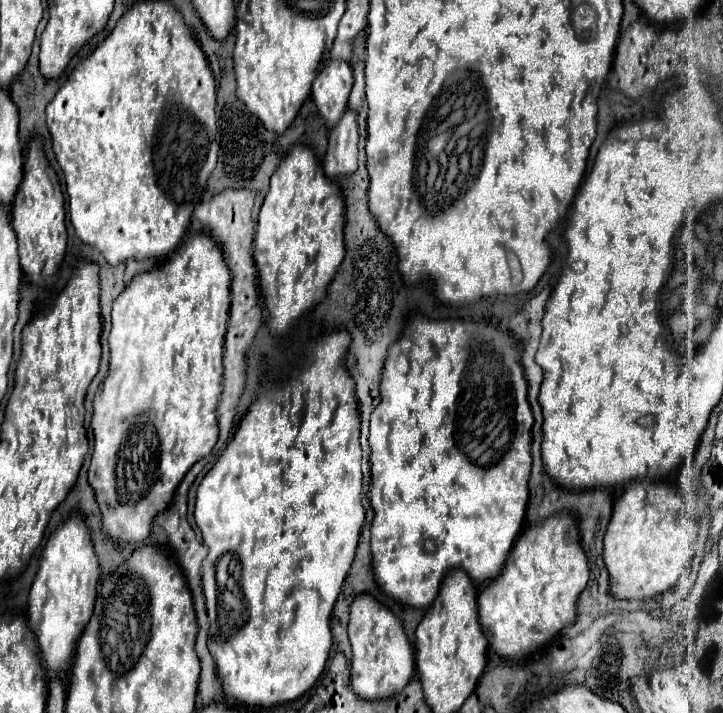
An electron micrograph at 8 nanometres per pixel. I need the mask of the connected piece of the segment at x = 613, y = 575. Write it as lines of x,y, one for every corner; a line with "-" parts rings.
637,480
631,482
625,492
619,496
619,500
613,506
613,516
605,532
605,550
603,560
609,572
609,592
613,596
621,598
653,598
659,596
679,582
685,566
689,564
695,548
693,540
697,540
697,528
691,522
689,512
689,500
683,498
679,488
665,484
665,482
649,482
649,480

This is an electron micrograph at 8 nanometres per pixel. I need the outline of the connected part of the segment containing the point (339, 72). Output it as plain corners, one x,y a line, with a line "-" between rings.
327,60
313,82
313,100
325,118
327,128
333,128
343,116
353,88
353,70
343,60

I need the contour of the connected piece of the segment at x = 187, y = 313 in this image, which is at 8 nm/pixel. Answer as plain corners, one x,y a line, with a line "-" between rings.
197,234
197,236
187,238
181,244
181,248
159,270
149,270
149,272
137,274
133,278
133,282
125,288
125,292
121,292
121,296
117,296
117,300
113,302
113,312
111,312
113,328
111,328
111,334
109,334
111,362
109,362
107,376
105,376
103,384
99,386
95,402
93,402
95,412
93,412
91,428
93,428
93,434
95,434
95,448
93,448
91,466
89,466
89,484
95,490
97,504
99,504
99,510
101,510
101,528
107,534
107,538
111,538
113,542
137,542
137,540
147,538
149,532
151,532
153,518
171,504
175,488
179,486
179,482
183,480
187,470
197,460
207,456
211,452
211,448
215,446
215,442
217,442
217,436
219,436
217,400
223,392
223,344
225,344
229,304
231,304
229,284
231,284
231,278
229,278
229,268
227,268
223,252
219,252
213,238

